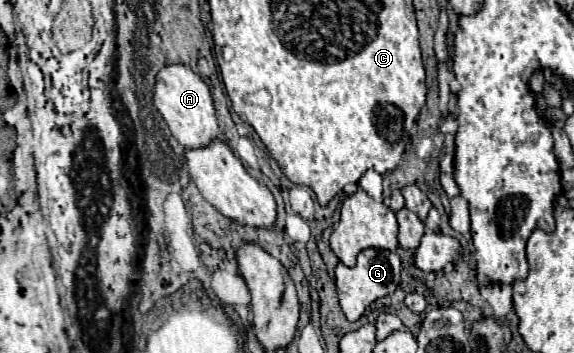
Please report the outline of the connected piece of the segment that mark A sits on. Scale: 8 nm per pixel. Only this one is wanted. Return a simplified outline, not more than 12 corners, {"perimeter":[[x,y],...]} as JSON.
{"perimeter":[[167,65],[153,101],[185,149],[221,139],[211,89]]}

